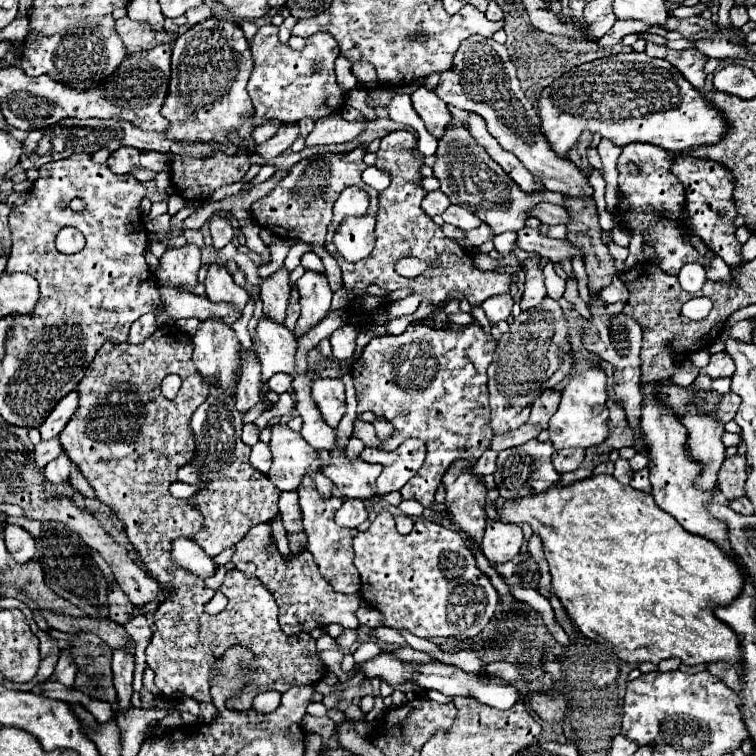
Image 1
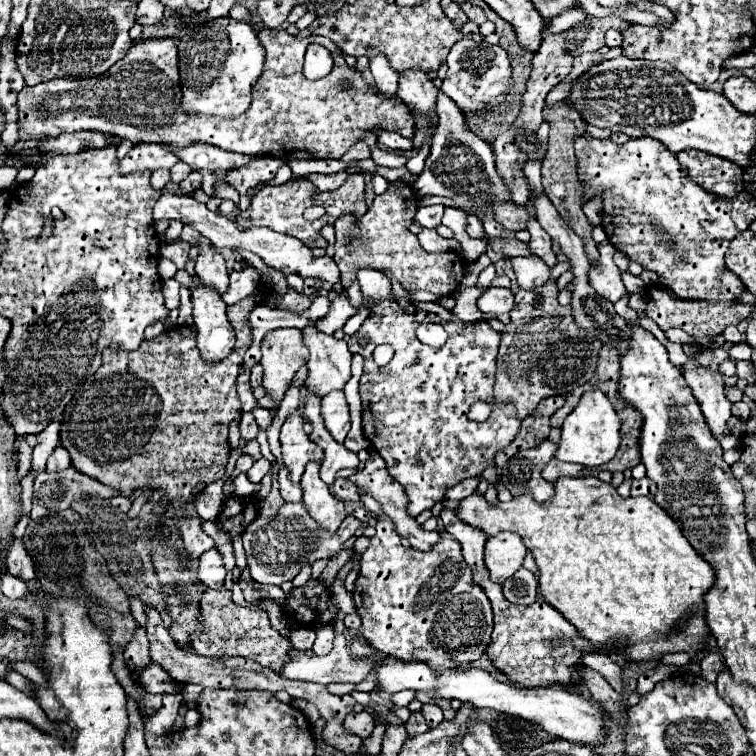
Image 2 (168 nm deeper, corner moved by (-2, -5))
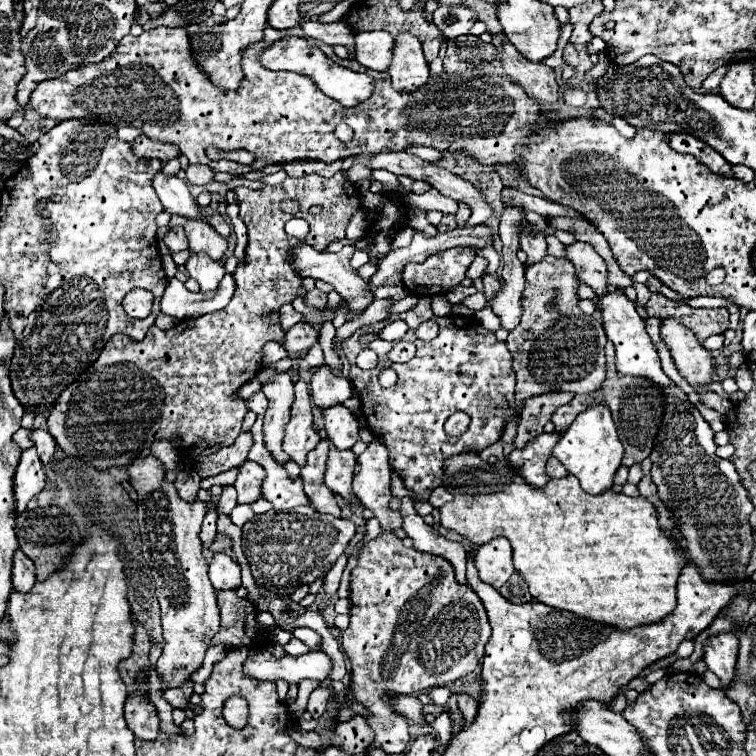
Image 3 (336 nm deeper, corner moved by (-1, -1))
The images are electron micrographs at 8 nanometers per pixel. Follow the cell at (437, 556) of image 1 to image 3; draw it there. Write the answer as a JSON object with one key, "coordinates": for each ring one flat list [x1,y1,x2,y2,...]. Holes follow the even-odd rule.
{"coordinates":[[373,440,367,450,357,458,359,472,353,478,353,492,365,508,375,512,375,518,383,526,383,534,375,540,367,542,357,558,357,566,351,570,349,580,349,600,351,600,351,624,341,636,343,652,351,662,351,684,347,706,343,706,337,714,339,722,347,722,357,716,355,710,349,710,351,704,361,704,369,714,363,714,367,724,371,726,375,738,371,746,367,746,365,754,373,748,381,748,385,754,403,754,409,744,409,728,407,718,389,708,383,696,395,694,421,694,429,692,433,686,445,686,457,678,463,678,475,670,481,662,485,644,491,636,491,626,479,596,469,590,469,586,459,586,453,574,453,568,441,556,425,554,415,548,405,548,403,542,393,534,395,528,403,523,400,512,389,510,391,500,391,468,389,468,389,450,383,448,383,442]]}

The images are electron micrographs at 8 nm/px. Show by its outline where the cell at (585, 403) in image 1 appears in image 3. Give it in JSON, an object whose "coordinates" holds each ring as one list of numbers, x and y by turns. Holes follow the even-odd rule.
{"coordinates":[[599,404,581,412,571,424,571,428,561,436,559,444,553,448,553,456,569,470,569,474,579,478,581,488,587,494,597,496,605,490,611,490,615,472,623,460,623,444,619,442,617,428,613,424,609,408]]}

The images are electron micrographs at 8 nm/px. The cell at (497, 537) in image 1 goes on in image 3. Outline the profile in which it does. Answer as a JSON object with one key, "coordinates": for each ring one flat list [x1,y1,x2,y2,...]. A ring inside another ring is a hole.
{"coordinates":[[495,538,479,546,475,550,475,566,479,570,479,578,499,590,515,572,513,552,507,538]]}

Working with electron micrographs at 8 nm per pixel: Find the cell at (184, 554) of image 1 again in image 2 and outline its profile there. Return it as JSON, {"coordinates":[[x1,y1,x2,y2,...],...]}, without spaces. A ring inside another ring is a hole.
{"coordinates":[[216,548,204,552,200,556,200,566,198,566,198,578,202,580,202,584,206,584,208,588,220,588,224,584,226,578,226,568,222,564,222,556]]}

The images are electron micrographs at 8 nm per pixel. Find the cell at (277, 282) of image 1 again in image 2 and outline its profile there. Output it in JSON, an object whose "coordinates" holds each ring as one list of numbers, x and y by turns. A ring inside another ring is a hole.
{"coordinates":[[276,328,270,330,262,340,264,366,264,388,276,400,282,400,284,390,290,386,294,374,308,360,308,350,302,344,298,328]]}

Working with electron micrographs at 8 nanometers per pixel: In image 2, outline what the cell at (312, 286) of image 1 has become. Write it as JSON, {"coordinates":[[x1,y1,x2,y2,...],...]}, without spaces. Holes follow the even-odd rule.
{"coordinates":[[308,322,308,326,304,326,302,340,310,354,306,362,308,388,318,396,328,394,330,390,342,390,352,378,352,354,348,344,334,340,334,336,322,334,316,328,316,322]]}

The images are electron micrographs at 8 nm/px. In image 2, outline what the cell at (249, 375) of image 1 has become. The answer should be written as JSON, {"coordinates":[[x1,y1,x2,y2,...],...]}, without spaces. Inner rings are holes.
{"coordinates":[[244,412,244,414,242,414,240,434,242,434,242,438,246,438,246,440,256,438,256,434,258,434,258,424,256,424,256,420,254,420,254,416,252,416,250,412]]}

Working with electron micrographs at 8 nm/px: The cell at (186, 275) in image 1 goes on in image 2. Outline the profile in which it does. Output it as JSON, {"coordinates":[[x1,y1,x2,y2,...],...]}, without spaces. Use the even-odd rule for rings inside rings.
{"coordinates":[[176,242,176,244,170,244,170,246,160,246,160,254,168,260,172,260,180,270,186,268,188,264,188,254,190,252,190,244,188,242]]}

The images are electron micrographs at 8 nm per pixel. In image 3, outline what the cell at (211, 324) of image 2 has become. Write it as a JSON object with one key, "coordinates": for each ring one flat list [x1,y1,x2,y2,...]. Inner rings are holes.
{"coordinates":[[191,254,185,262,185,268,189,276,199,282,201,292,213,292,225,276,223,264,207,258,207,254]]}

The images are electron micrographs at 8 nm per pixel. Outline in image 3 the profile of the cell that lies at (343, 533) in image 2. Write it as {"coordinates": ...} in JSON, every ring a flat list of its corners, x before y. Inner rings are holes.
{"coordinates":[[299,506,289,512,271,510,257,514,243,526,243,554,259,586,275,596,291,596,299,586,325,578,353,536,355,524,351,520,319,514,313,506]]}

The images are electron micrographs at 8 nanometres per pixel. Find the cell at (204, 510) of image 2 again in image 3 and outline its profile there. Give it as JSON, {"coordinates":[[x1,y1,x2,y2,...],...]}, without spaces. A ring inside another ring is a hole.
{"coordinates":[[211,510,207,516,205,516,205,522,203,522,203,530,201,530,201,540,203,544,209,548,211,542,215,540,215,522,217,522,217,510]]}

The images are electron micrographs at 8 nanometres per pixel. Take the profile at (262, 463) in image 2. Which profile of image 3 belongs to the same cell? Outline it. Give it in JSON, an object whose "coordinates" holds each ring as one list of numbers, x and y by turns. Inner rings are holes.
{"coordinates":[[243,462,243,466,239,466,239,476,235,480,235,488,237,488,237,502,239,504,253,504,257,502,263,494,261,494,261,484,265,480,265,470,257,464,257,462]]}

